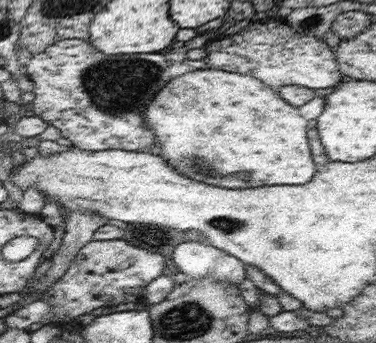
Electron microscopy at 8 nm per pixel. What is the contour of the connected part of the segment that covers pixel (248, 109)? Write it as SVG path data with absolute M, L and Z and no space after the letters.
M197 70L167 82L145 110L145 122L161 144L162 157L187 178L223 186L255 188L275 184L307 184L315 174L315 162L307 142L307 120L287 104L273 88L238 72Z

